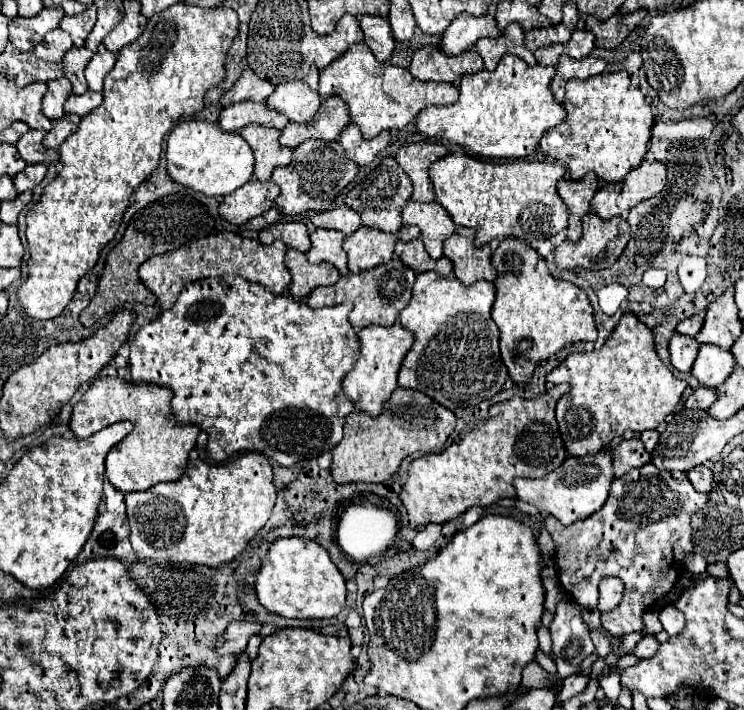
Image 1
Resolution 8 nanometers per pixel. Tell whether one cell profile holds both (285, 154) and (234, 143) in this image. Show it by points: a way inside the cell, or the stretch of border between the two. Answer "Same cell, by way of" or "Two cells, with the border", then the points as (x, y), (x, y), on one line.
Two cells, with the border (239, 132), (239, 135), (247, 141), (254, 153), (254, 178)

